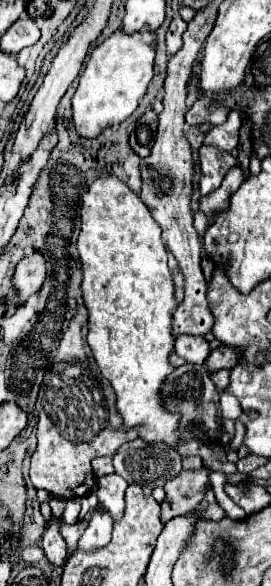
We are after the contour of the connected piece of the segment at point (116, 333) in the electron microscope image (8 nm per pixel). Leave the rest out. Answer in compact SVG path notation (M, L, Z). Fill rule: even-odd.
M113 174L99 176L83 196L81 206L81 234L77 240L77 252L83 270L83 300L89 310L89 334L87 342L91 344L93 356L101 368L101 374L111 382L117 394L117 410L123 416L125 428L141 426L139 436L147 442L167 442L169 446L179 444L177 422L179 416L165 412L159 400L159 388L167 374L171 374L169 354L173 350L173 308L175 304L175 286L173 276L167 266L167 252L161 240L161 228L153 220L151 210L143 204L139 194L135 194L123 180Z

